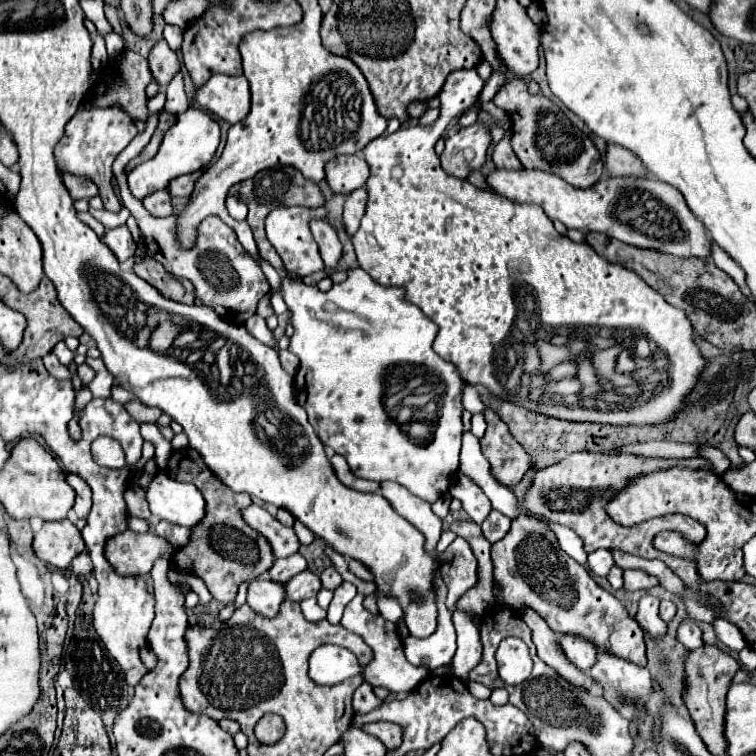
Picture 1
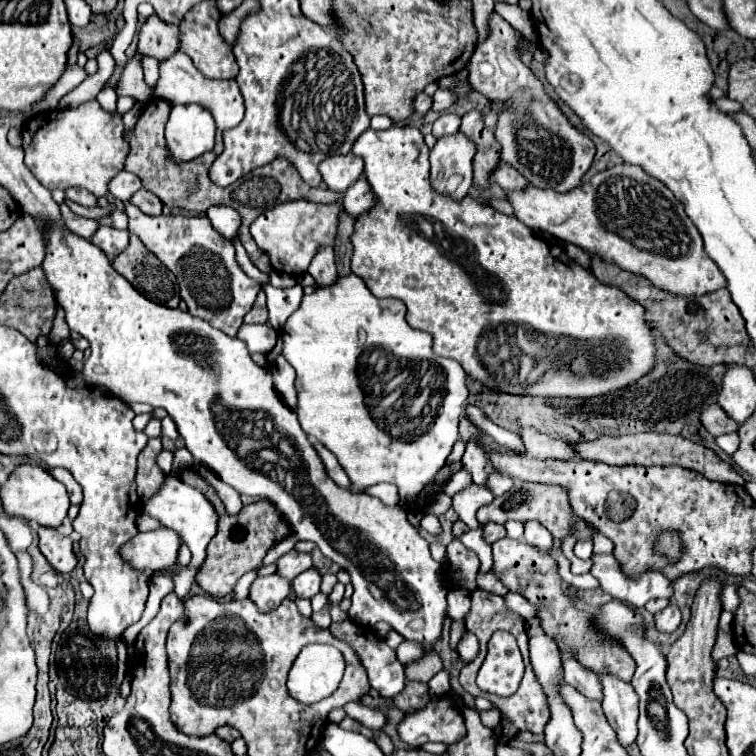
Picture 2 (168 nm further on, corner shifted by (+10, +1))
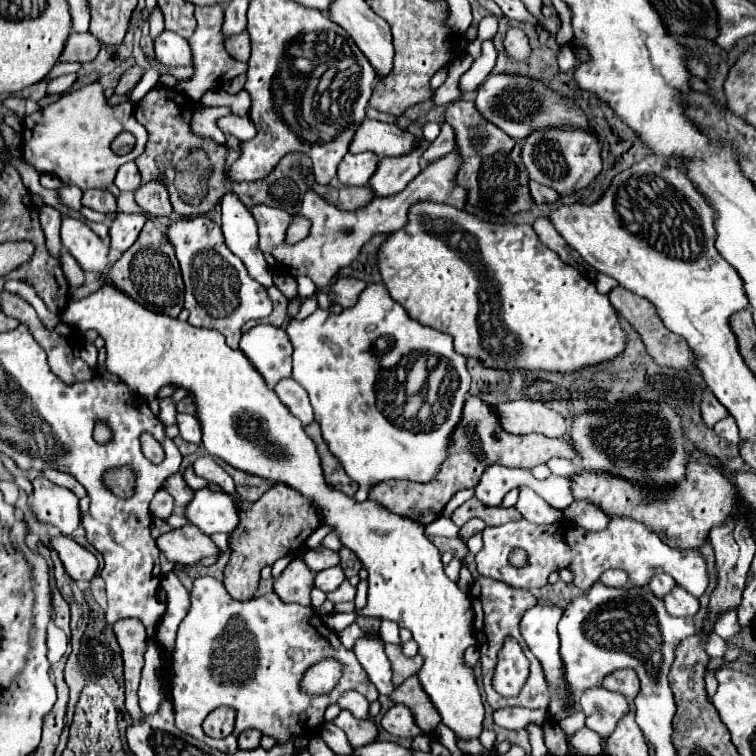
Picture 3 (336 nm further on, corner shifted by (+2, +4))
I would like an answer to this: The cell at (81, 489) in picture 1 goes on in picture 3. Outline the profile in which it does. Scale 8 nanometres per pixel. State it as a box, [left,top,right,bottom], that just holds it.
[44,469,86,499]

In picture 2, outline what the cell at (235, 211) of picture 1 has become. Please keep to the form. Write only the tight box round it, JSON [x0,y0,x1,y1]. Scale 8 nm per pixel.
[208,206,240,242]

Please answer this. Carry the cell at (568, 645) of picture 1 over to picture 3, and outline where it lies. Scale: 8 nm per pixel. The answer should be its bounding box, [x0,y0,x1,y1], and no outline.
[580,687,628,737]

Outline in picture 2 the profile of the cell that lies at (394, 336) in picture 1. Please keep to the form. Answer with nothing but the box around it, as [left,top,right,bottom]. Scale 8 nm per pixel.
[282,274,468,504]

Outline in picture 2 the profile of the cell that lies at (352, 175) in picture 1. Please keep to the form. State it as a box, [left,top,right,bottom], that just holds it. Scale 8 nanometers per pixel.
[320,156,364,192]

